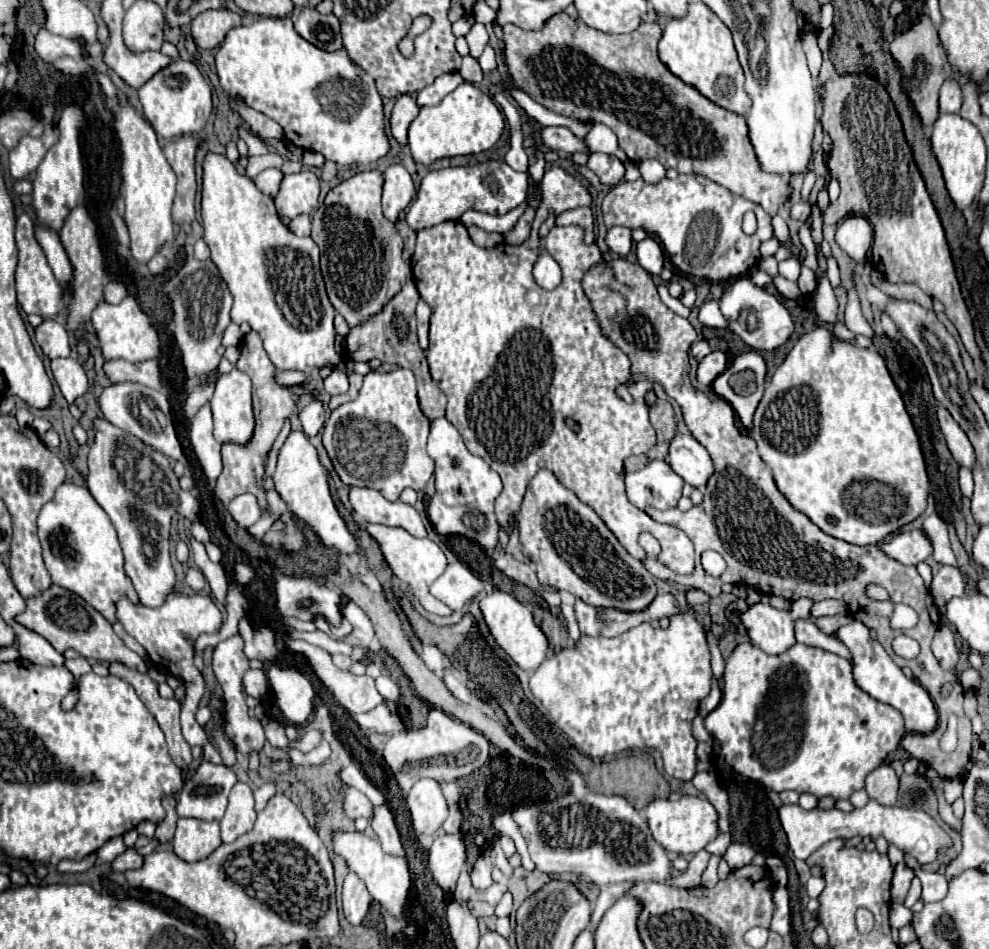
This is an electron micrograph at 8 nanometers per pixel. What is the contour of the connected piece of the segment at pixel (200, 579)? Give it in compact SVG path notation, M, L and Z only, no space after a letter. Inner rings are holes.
M191 567L189 571L187 571L187 585L191 587L191 589L195 589L195 591L201 591L203 587L205 587L205 577L203 577L203 573L201 573L201 569L197 569L197 567Z

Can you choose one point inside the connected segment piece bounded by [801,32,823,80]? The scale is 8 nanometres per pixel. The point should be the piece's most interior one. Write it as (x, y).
(809, 43)

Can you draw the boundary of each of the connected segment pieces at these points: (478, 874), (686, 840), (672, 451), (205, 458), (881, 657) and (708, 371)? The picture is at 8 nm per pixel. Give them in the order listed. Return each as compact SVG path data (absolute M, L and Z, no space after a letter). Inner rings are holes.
M481 855L477 861L475 861L475 865L473 865L473 871L471 871L471 881L473 881L473 887L475 889L487 889L493 881L491 881L491 869L493 869L493 865L491 865L491 859L489 859L489 855Z
M683 795L677 801L671 799L655 799L645 809L643 815L649 823L653 839L665 849L673 853L691 855L701 851L709 841L717 837L717 811L707 799Z
M677 433L669 445L669 461L673 471L691 487L705 489L713 475L713 461L707 449L693 437Z
M203 405L199 413L195 415L189 431L189 439L193 445L193 451L197 455L197 461L201 463L201 469L213 487L217 477L221 475L221 443L213 439L213 419L211 419L211 407Z
M853 619L853 623L839 627L833 635L853 655L853 659L851 659L853 679L855 679L855 685L859 689L869 693L873 699L895 707L903 715L903 719L905 719L905 731L931 733L935 729L935 725L937 725L937 711L935 711L935 705L933 705L929 693L921 685L917 685L915 681L907 679L903 675L901 667L897 667L893 663L893 659L887 655L887 651L881 647L881 643L869 635L869 629L861 621Z
M713 351L709 355L705 355L699 365L697 365L697 381L701 385L711 385L711 381L723 373L727 367L727 355L721 351Z

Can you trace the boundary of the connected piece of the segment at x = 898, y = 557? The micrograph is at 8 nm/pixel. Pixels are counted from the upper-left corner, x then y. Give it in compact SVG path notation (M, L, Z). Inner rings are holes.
M921 529L897 533L891 541L881 543L879 549L887 557L891 557L903 565L917 565L933 553L933 549L931 549L927 537L921 533Z

